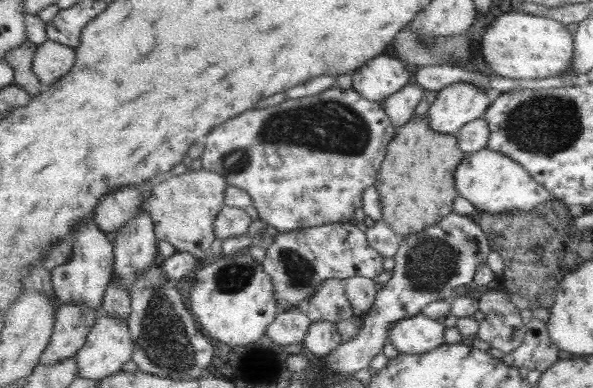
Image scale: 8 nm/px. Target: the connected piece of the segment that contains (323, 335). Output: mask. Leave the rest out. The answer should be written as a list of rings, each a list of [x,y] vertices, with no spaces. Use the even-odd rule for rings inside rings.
[[[320,321],[313,323],[304,343],[314,355],[324,358],[331,355],[343,341],[337,323]]]

